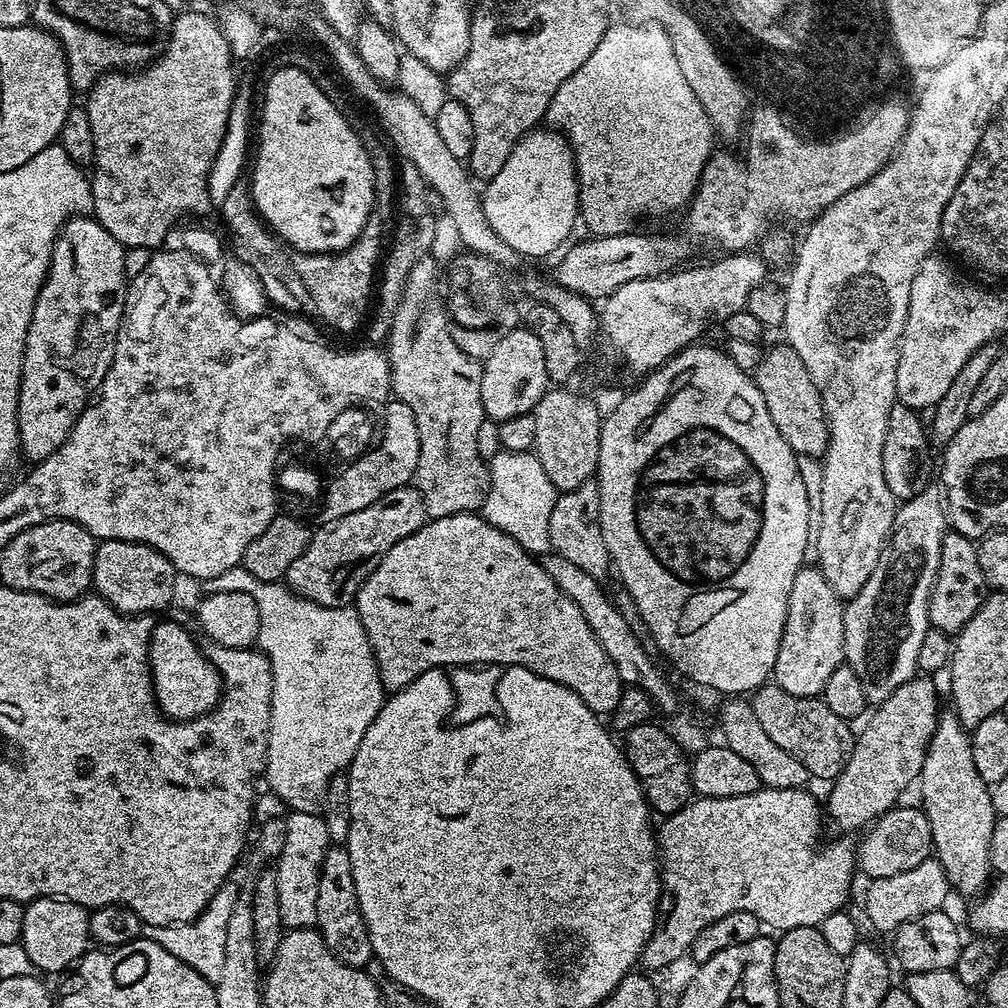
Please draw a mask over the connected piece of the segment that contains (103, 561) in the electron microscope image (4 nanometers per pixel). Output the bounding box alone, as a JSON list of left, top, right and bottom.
[92,540,178,616]

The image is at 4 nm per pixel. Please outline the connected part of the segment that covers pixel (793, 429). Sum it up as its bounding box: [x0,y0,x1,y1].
[754,342,828,457]

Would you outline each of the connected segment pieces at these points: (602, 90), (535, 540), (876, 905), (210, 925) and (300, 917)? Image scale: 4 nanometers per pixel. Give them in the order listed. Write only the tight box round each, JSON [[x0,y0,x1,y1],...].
[[547,23,710,237],[482,452,558,554],[864,858,950,934],[141,880,240,984],[274,811,330,929]]

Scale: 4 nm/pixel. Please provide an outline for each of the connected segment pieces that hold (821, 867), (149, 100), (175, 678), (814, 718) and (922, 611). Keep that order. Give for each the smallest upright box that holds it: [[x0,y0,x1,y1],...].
[[639,787,858,969],[86,12,238,249],[148,620,223,720],[750,682,857,782],[844,487,946,706]]

